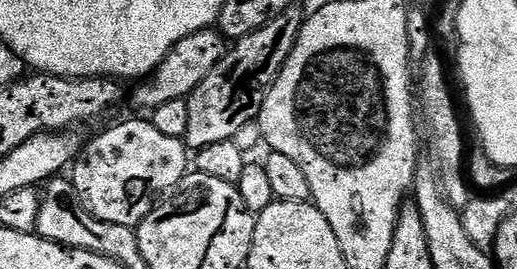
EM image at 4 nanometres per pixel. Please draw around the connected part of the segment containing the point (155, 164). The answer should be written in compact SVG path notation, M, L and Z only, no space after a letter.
M149 119L121 121L118 125L103 130L90 145L88 142L82 148L77 154L77 160L71 166L71 180L87 211L91 211L107 223L136 227L153 210L155 199L176 190L185 180L190 169L191 153L182 138L162 135Z

